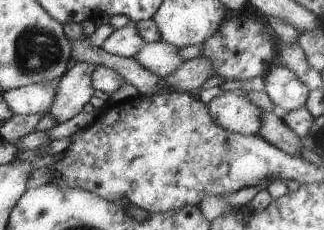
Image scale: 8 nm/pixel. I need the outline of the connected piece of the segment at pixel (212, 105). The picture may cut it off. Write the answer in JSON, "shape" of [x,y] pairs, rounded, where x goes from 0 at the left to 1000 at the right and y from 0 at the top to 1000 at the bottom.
{"shape":[[[688,391],[639,452],[651,517],[691,565],[735,583],[793,583],[806,470],[738,391]]]}

